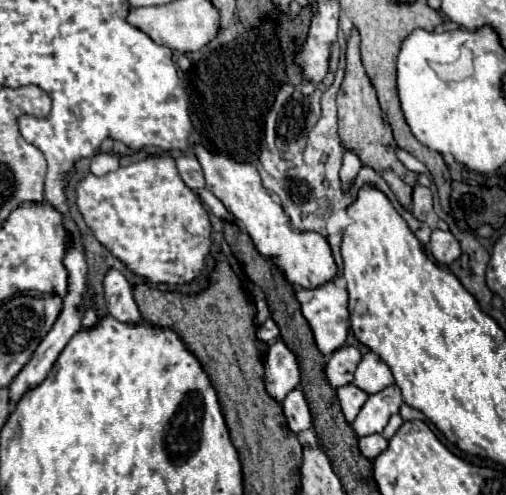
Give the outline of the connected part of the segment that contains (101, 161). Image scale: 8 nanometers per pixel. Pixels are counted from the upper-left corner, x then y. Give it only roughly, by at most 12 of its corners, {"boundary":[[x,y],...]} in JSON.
{"boundary":[[92,156],[92,174],[106,176],[118,168],[118,156]]}

